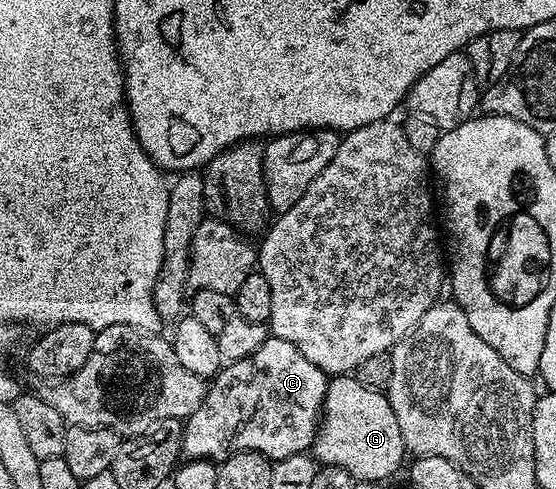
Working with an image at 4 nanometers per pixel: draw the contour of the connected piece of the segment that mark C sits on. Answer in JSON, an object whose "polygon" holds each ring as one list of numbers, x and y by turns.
{"polygon":[[270,336,259,348,255,348,255,352,251,352,251,356,243,356,243,360,235,360,235,364,230,366,222,365,221,371,211,379,205,392,203,404,199,404,199,408,195,408,191,417,184,419,181,431,181,453,186,459,207,458,218,464,239,452,259,452,273,462,283,460,287,456,304,454,312,447,313,437,317,434,317,428,321,421,321,405,325,403,325,393,328,387,329,378,326,374,319,368,315,368,315,364,311,364,311,360,307,360,307,356,303,356,303,352,299,352,299,348,295,348,295,344,287,344,287,340,279,340]]}

